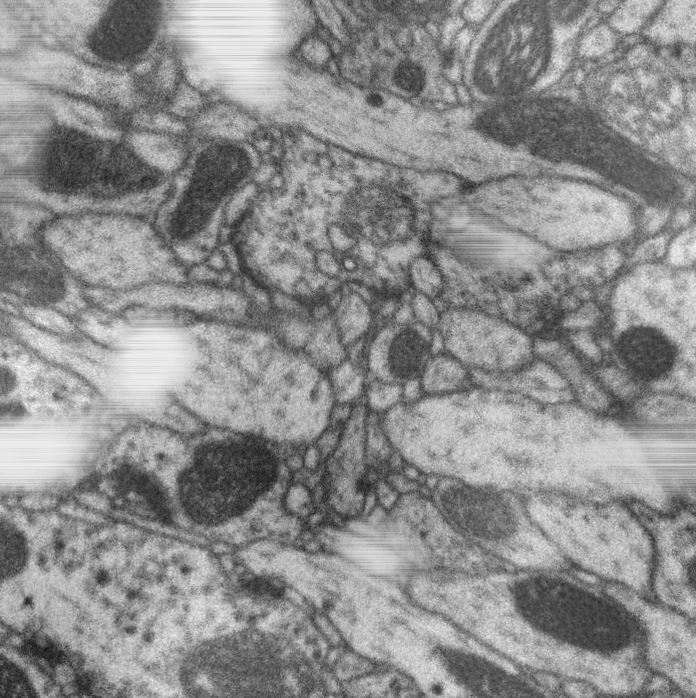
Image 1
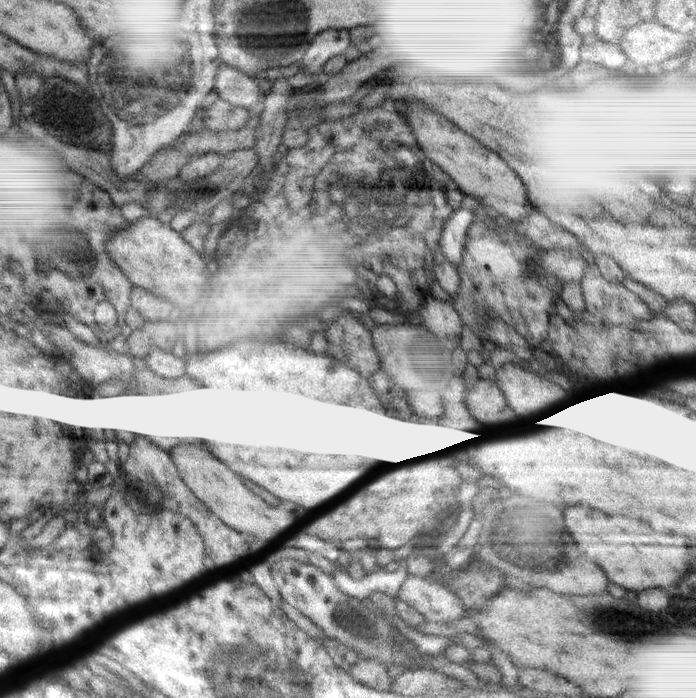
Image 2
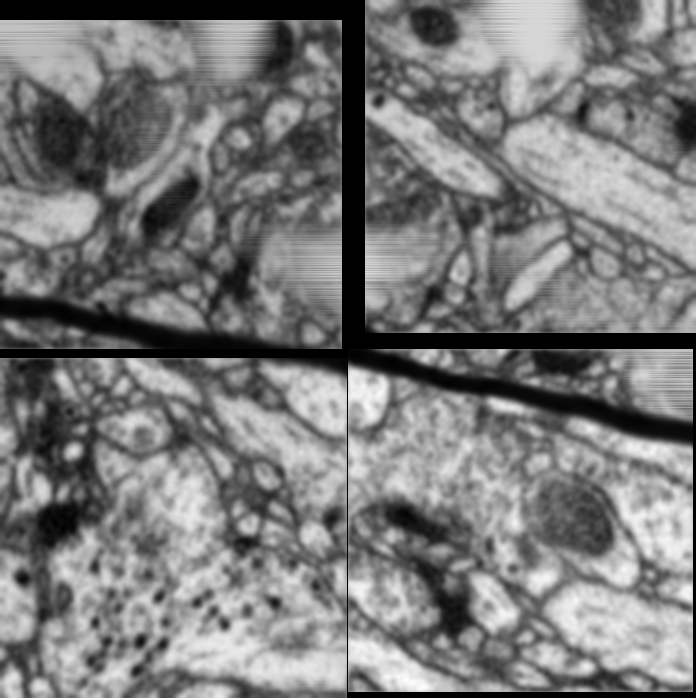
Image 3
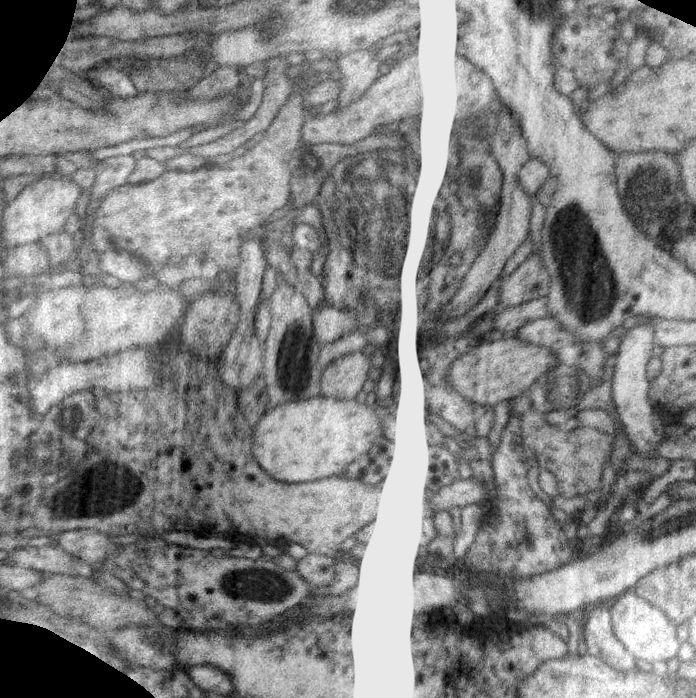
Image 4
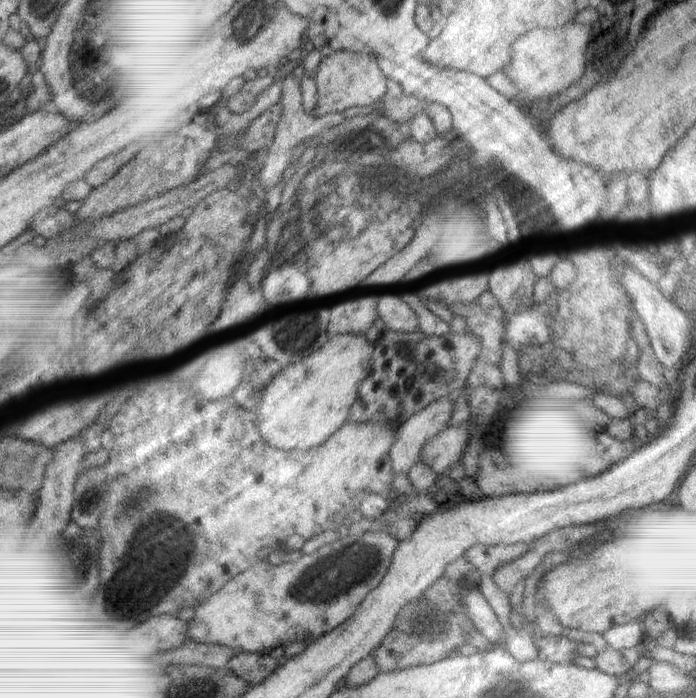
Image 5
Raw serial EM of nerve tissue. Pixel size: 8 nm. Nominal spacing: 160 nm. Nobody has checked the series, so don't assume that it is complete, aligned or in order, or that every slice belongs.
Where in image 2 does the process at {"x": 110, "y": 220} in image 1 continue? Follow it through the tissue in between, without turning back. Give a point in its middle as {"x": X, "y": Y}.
{"x": 149, "y": 254}

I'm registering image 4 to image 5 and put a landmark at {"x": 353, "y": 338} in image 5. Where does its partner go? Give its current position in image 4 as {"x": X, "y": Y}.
{"x": 337, "y": 407}

